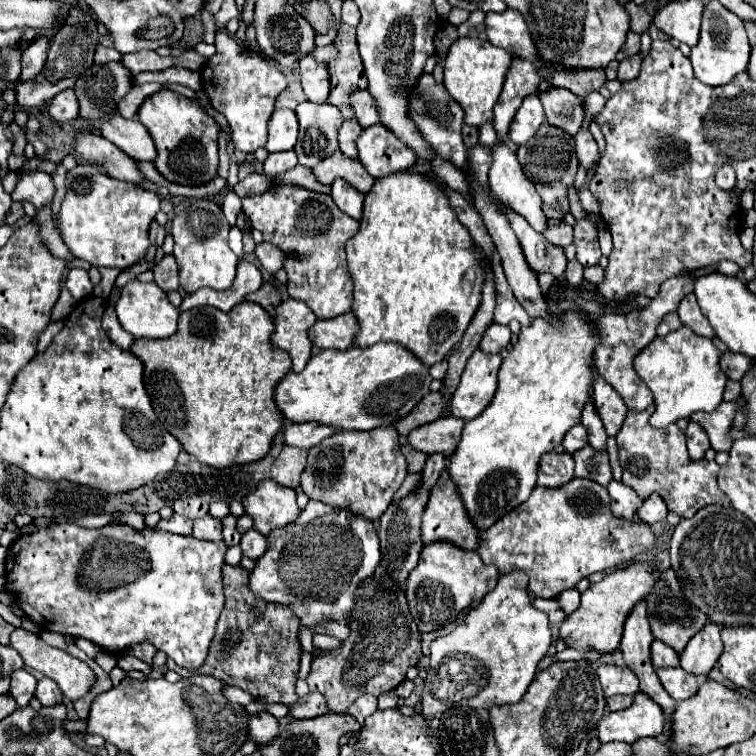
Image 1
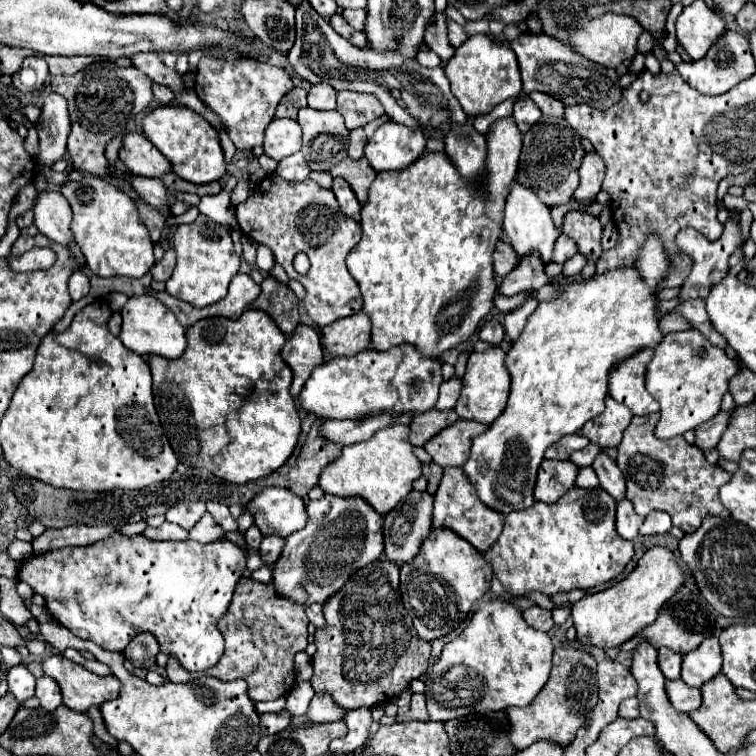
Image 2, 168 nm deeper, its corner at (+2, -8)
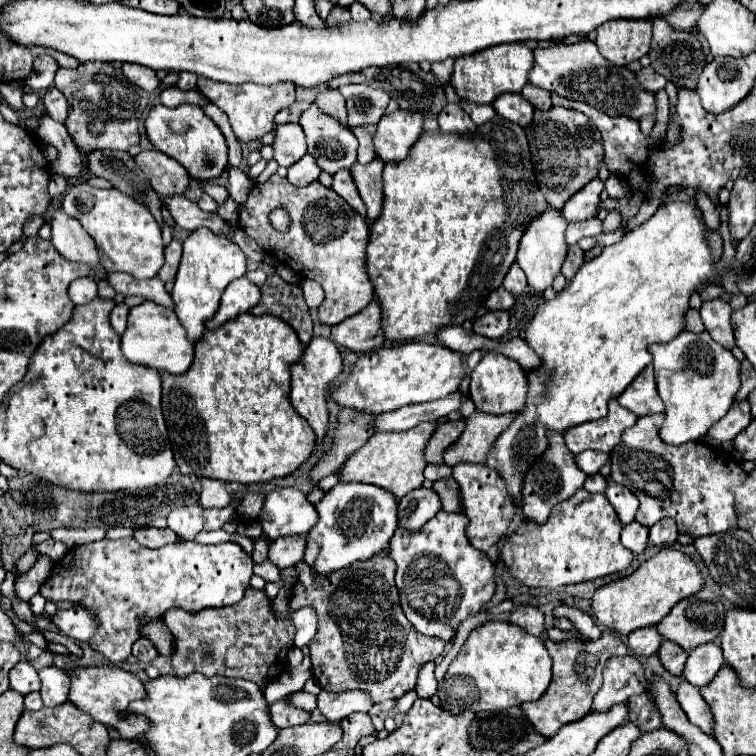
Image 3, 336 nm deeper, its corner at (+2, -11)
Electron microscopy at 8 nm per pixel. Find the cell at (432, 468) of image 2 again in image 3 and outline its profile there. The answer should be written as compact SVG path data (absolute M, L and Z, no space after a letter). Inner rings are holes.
M451 476L433 482L433 490L439 494L445 512L459 512L459 486Z

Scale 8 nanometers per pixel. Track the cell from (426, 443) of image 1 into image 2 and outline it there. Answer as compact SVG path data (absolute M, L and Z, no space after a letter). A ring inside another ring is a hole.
M459 419L455 425L443 429L439 435L435 435L427 445L425 451L433 457L437 465L445 467L461 467L469 453L471 453L471 441L487 431L489 425L477 423L477 421L463 421Z

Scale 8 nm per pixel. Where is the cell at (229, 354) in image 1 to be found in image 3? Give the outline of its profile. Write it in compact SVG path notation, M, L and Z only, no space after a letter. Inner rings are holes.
M239 314L223 326L205 332L195 342L195 358L187 372L161 372L161 408L169 430L169 442L181 474L215 478L239 484L261 484L297 470L311 454L315 432L299 416L289 400L289 366L303 354L295 330L277 316Z

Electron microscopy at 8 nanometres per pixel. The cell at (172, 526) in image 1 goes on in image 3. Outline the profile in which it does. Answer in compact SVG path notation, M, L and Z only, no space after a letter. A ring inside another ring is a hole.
M141 528L141 530L135 532L133 538L139 544L147 546L147 548L161 548L161 546L167 546L167 544L175 544L179 540L179 536L171 528L163 528L163 530L157 530L157 528Z

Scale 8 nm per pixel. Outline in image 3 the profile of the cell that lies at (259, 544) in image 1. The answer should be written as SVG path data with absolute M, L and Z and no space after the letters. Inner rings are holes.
M285 536L269 544L269 560L277 568L289 568L301 562L305 548L305 536Z

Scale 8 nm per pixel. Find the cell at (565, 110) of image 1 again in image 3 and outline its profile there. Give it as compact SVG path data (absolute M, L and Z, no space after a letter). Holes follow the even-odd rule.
M525 84L523 92L521 92L537 110L549 110L553 104L551 104L551 94L543 88L535 88L533 84Z

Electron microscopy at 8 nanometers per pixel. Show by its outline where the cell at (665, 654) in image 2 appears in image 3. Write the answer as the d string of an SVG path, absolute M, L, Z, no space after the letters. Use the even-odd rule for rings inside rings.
M663 640L657 656L659 656L659 660L661 660L661 664L667 672L671 672L673 676L681 676L685 660L687 660L689 654L683 648L679 648L677 644L671 644L669 640Z

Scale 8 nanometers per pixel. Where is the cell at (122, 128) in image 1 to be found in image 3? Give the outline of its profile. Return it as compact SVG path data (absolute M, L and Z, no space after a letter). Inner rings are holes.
M143 150L135 156L135 164L147 174L153 190L159 196L183 194L189 184L187 170L159 150Z

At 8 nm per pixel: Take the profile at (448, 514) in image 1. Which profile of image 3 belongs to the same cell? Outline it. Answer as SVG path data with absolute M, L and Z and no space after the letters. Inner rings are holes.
M455 464L453 466L453 478L459 484L461 506L463 506L461 512L469 520L467 538L477 550L487 552L507 532L511 518L515 516L515 504L509 500L507 490L505 490L499 474L485 468L485 464Z

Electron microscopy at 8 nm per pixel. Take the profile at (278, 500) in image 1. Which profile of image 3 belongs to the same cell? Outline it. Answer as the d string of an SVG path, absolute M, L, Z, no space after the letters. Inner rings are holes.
M277 488L265 496L259 524L269 540L279 536L301 536L307 534L319 516L315 506L307 502L305 494L297 488Z

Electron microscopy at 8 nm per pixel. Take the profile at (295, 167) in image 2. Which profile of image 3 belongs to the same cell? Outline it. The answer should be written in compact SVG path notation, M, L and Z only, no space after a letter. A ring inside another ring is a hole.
M305 154L301 160L297 160L289 170L287 170L287 180L293 186L307 186L319 178L321 170L315 164L311 154Z

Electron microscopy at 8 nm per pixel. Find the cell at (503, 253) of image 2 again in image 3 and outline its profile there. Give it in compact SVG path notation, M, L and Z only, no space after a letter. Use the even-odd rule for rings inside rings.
M515 262L515 264L509 268L509 272L505 274L505 278L503 278L503 286L505 286L509 292L513 292L515 296L519 296L519 294L523 294L523 292L527 290L525 272L519 268L517 262Z

